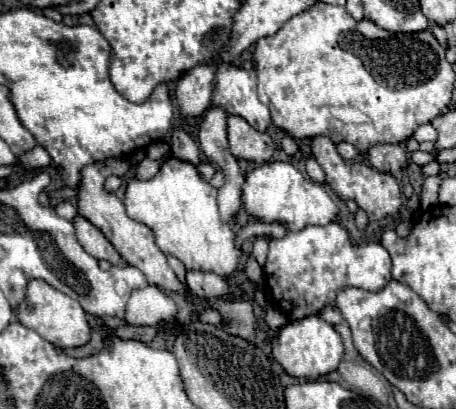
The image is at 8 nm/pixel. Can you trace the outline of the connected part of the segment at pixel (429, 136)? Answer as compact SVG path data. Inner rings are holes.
M424 124L424 126L420 126L418 130L416 130L416 134L414 134L414 138L418 140L418 142L436 142L436 138L438 138L438 132L432 128L432 124Z

